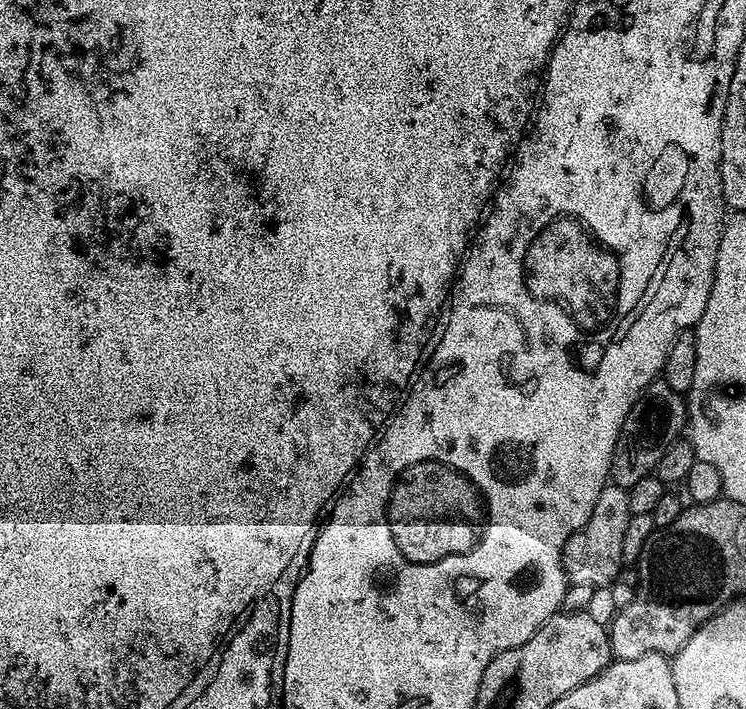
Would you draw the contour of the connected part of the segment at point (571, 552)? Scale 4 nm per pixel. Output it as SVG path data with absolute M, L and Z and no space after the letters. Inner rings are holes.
M611 482L605 484L602 494L598 494L598 502L594 502L594 514L590 514L586 526L582 526L564 544L564 575L569 585L576 587L577 584L586 590L611 585L622 571L622 542L632 515L628 489Z

